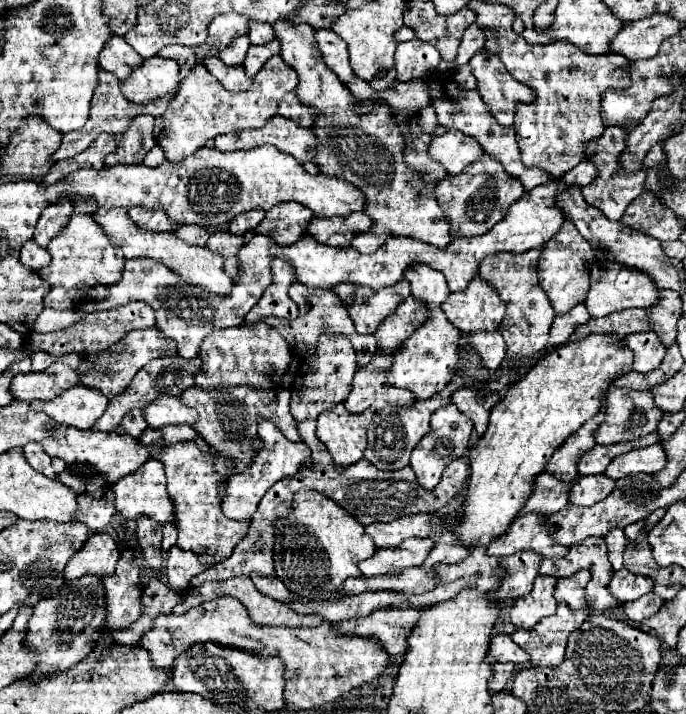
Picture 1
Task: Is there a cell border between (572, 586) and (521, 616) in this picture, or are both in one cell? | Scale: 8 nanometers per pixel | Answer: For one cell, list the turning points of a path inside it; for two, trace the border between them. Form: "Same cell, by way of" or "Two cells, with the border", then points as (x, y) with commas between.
Two cells, with the border (558, 579), (557, 586), (554, 588), (554, 598), (557, 600), (557, 603), (559, 603)

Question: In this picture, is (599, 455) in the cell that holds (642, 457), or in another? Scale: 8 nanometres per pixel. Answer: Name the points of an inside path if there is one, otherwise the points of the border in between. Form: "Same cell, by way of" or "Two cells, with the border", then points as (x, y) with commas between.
Two cells, with the border (604, 474), (614, 458), (627, 454), (630, 450), (645, 448), (660, 442)

